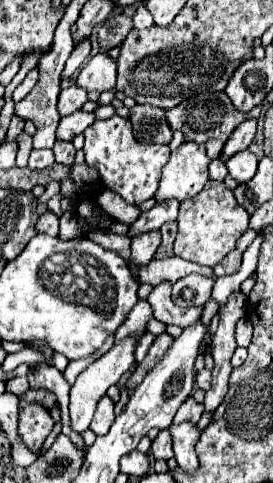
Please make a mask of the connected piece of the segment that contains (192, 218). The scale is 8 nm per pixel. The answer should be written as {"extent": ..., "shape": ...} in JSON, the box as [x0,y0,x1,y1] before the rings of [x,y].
{"extent":[174,180,250,266],"shape":[[[208,180],[206,188],[202,188],[202,192],[194,196],[194,200],[180,202],[178,236],[174,242],[174,254],[202,266],[216,266],[228,252],[234,250],[236,240],[248,228],[248,218],[250,216],[234,200],[232,190],[228,190],[224,182]]]}

